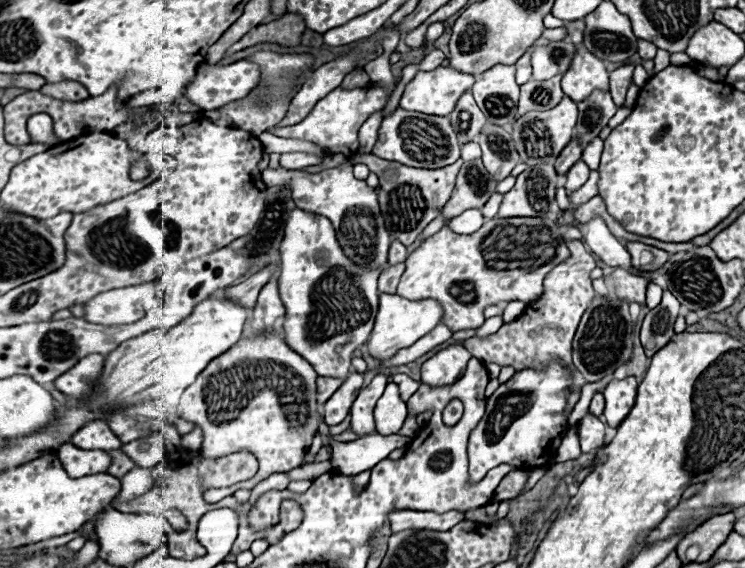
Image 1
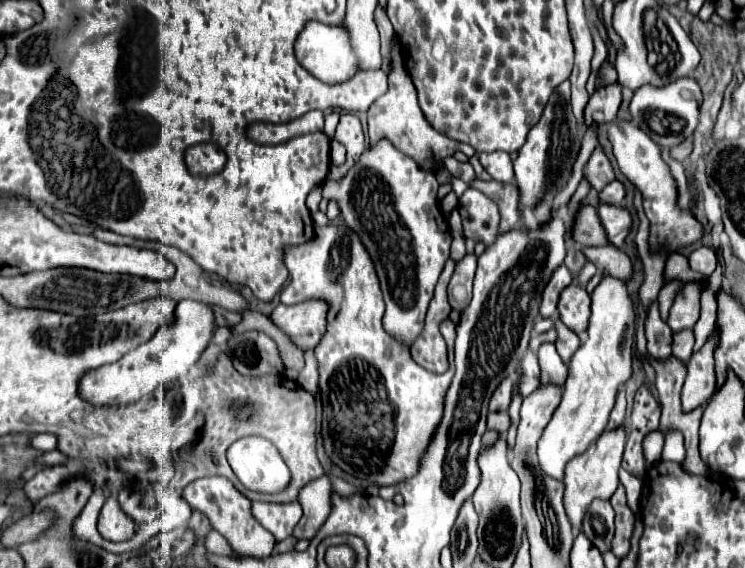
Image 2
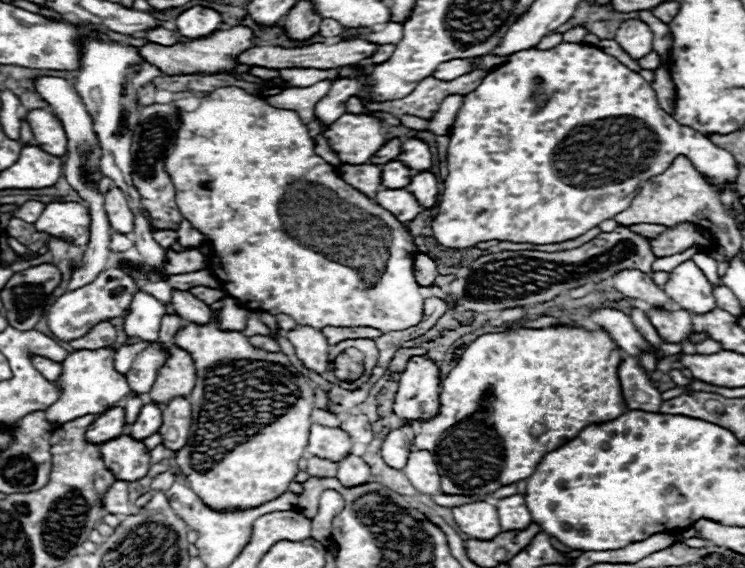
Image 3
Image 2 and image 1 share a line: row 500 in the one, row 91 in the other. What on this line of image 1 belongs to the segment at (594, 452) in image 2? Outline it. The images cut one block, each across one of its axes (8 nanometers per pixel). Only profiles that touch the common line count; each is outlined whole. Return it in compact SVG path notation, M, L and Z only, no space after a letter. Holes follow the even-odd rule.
M578 48L570 70L566 70L562 78L562 90L574 102L580 102L596 88L608 90L608 72L604 68L604 62L600 58L594 58L594 54L590 54L586 48Z

